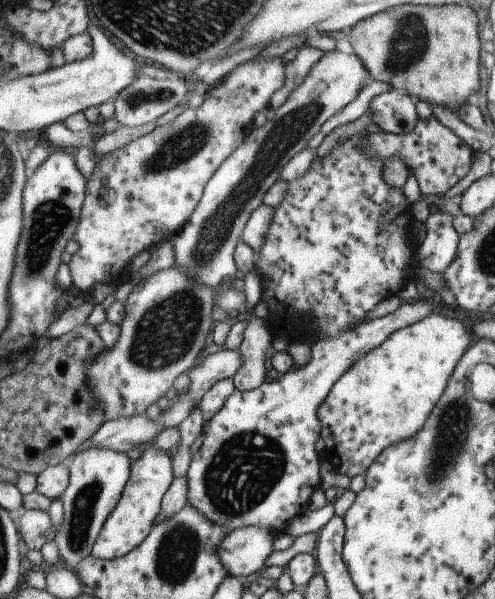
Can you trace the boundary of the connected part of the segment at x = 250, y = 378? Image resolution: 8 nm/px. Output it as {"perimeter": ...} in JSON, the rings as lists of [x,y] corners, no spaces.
{"perimeter":[[[262,318],[248,321],[238,347],[243,364],[231,380],[236,390],[251,390],[266,381],[268,356],[270,355],[271,331]]]}

